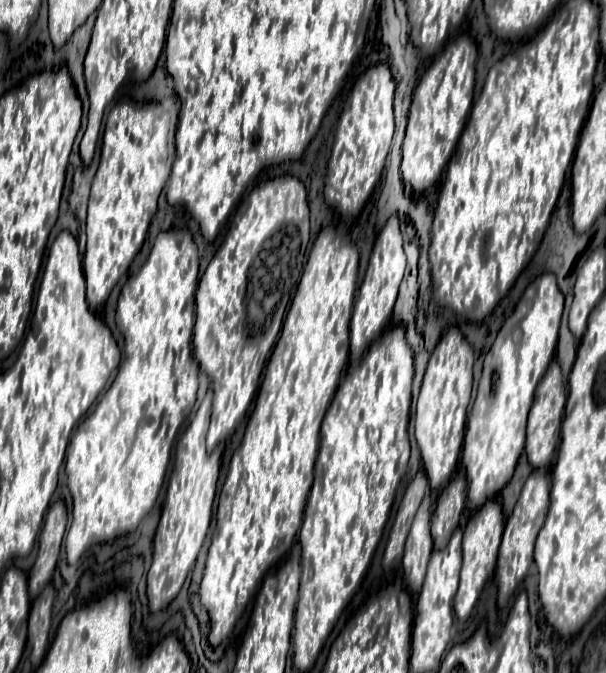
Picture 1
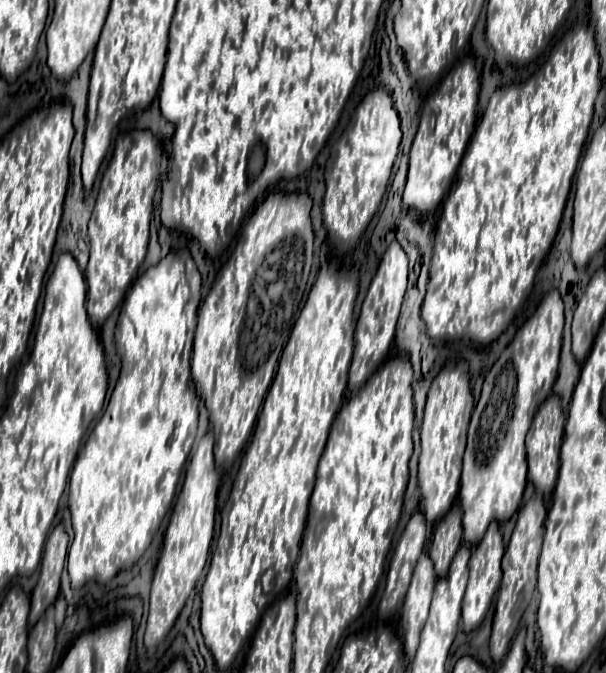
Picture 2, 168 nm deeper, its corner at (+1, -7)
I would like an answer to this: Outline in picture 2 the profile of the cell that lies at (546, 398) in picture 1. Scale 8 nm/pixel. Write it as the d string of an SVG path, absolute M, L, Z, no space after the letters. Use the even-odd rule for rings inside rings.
M550 395L538 409L538 413L534 415L532 427L528 431L526 437L526 455L528 455L528 479L532 481L532 485L536 487L536 491L550 495L554 485L556 485L556 477L558 477L558 453L560 453L560 445L562 445L564 425L566 417L562 413L562 403L558 395Z

